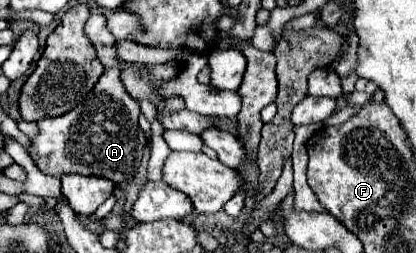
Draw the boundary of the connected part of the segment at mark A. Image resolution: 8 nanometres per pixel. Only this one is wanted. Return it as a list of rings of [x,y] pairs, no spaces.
[[[106,69],[94,91],[80,105],[60,117],[38,121],[40,135],[32,139],[30,157],[40,171],[54,177],[60,177],[60,173],[98,175],[114,183],[132,179],[132,173],[142,161],[146,137],[138,125],[140,105],[124,89],[118,75],[118,69]]]

